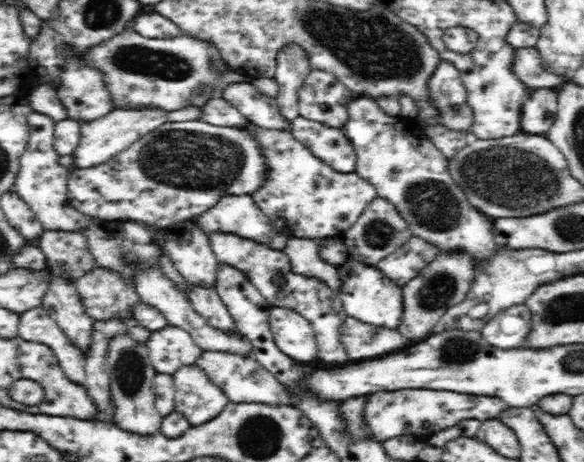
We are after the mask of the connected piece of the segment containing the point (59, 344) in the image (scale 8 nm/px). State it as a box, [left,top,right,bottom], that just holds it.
[18,306,86,385]

